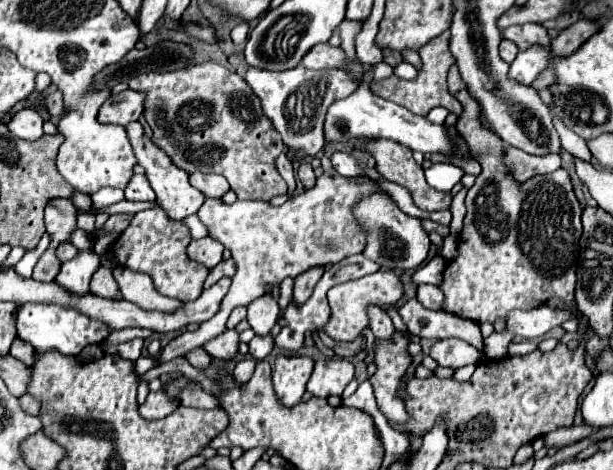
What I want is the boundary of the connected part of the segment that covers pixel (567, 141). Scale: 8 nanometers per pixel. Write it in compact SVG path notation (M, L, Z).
M553 120L553 124L559 135L562 147L572 156L590 162L592 155L585 140L569 130L561 120Z

